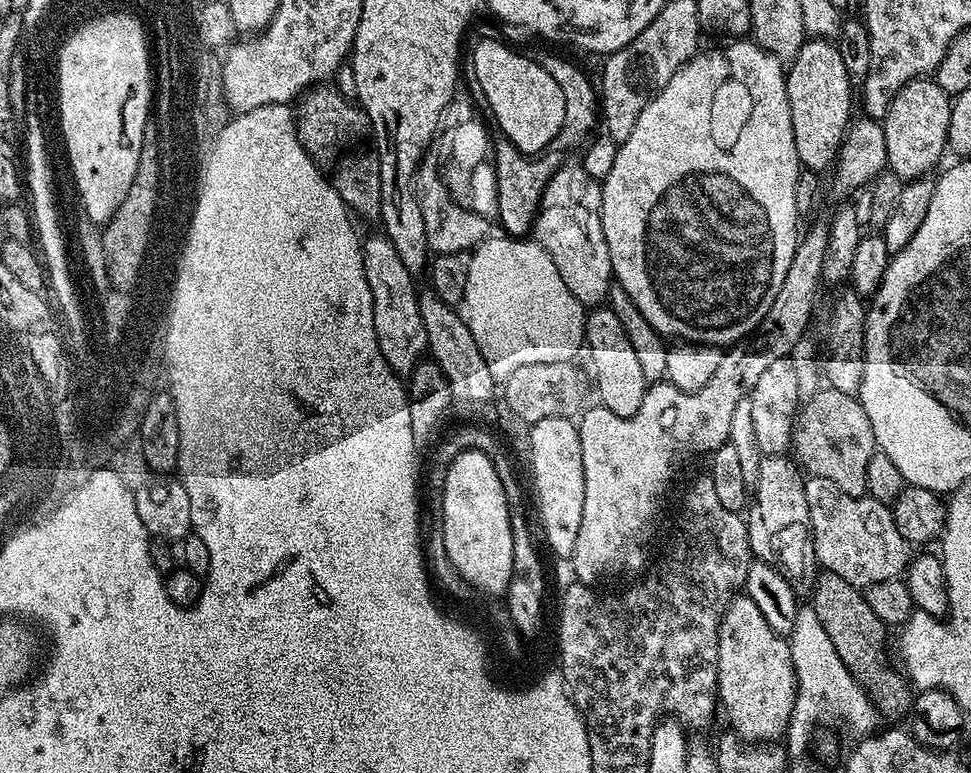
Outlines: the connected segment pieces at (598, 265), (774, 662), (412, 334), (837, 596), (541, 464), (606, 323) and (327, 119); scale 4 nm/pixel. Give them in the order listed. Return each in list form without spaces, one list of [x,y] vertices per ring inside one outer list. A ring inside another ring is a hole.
[[[561,163],[542,194],[540,212],[534,225],[534,240],[553,259],[574,298],[585,306],[596,306],[607,297],[614,283],[610,250],[602,234],[601,181],[586,174],[583,163]]]
[[[747,594],[734,597],[718,630],[716,690],[731,731],[745,742],[776,742],[787,733],[796,701],[796,675],[788,646],[785,637],[770,630]]]
[[[365,235],[362,247],[366,282],[370,282],[370,298],[374,302],[374,330],[378,346],[382,350],[382,358],[386,358],[397,376],[404,378],[425,359],[428,352],[426,322],[422,322],[418,287],[412,281],[415,280],[414,274],[402,263],[402,258],[398,258],[398,250],[394,250],[387,236]]]
[[[824,570],[816,577],[816,583],[812,586],[810,607],[818,618],[822,630],[834,642],[834,650],[838,650],[838,658],[850,670],[850,674],[863,688],[872,705],[876,707],[881,717],[889,716],[889,721],[896,722],[899,718],[907,717],[914,699],[913,689],[906,679],[903,671],[894,669],[888,665],[888,652],[884,649],[884,643],[888,640],[889,629],[866,606],[866,598],[861,589],[855,588],[850,582],[838,578],[837,574]]]
[[[555,416],[554,418],[542,418],[537,424],[531,425],[528,431],[528,444],[532,447],[532,484],[536,487],[536,504],[540,507],[540,528],[544,531],[544,540],[552,547],[556,556],[571,558],[574,554],[574,542],[578,539],[578,526],[582,522],[582,498],[584,497],[584,475],[582,474],[582,442],[580,441],[580,429],[567,416]]]
[[[596,306],[587,313],[586,344],[592,347],[591,375],[594,377],[595,395],[596,392],[600,395],[599,403],[622,418],[638,414],[638,406],[642,406],[650,381],[642,374],[642,366],[634,355],[634,346],[630,346],[630,338],[626,330],[622,330],[622,322],[618,322],[612,308]]]
[[[313,86],[299,97],[294,108],[296,139],[304,145],[312,161],[332,181],[353,217],[379,221],[382,210],[380,155],[372,133],[372,123],[363,108],[332,86]]]

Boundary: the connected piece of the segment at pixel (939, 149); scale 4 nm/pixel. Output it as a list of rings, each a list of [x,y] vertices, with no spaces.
[[[921,78],[903,84],[890,102],[890,110],[882,121],[887,171],[905,182],[927,177],[931,173],[928,171],[946,156],[951,109],[952,100],[942,90],[942,86],[936,84],[935,79]]]

